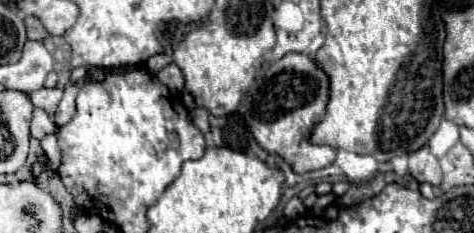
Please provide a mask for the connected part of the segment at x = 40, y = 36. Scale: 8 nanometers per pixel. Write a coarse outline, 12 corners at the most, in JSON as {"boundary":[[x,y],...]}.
{"boundary":[[26,16],[30,40],[44,40],[46,28],[36,16]]}

